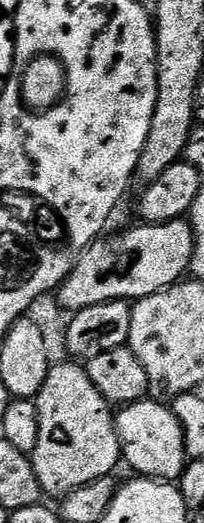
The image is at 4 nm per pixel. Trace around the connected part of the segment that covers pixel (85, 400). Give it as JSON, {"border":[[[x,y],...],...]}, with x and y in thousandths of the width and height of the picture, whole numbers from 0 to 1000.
{"border":[[[382,692],[338,694],[270,694],[250,702],[235,723],[216,723],[216,738],[176,759],[196,799],[196,845],[176,845],[157,878],[176,914],[196,914],[196,929],[230,950],[299,952],[392,929],[431,929],[490,914],[544,908],[564,901],[554,895],[598,880],[598,855],[578,843],[578,826],[559,818],[569,795],[544,774],[525,772],[490,746],[471,746],[417,702]]]}

